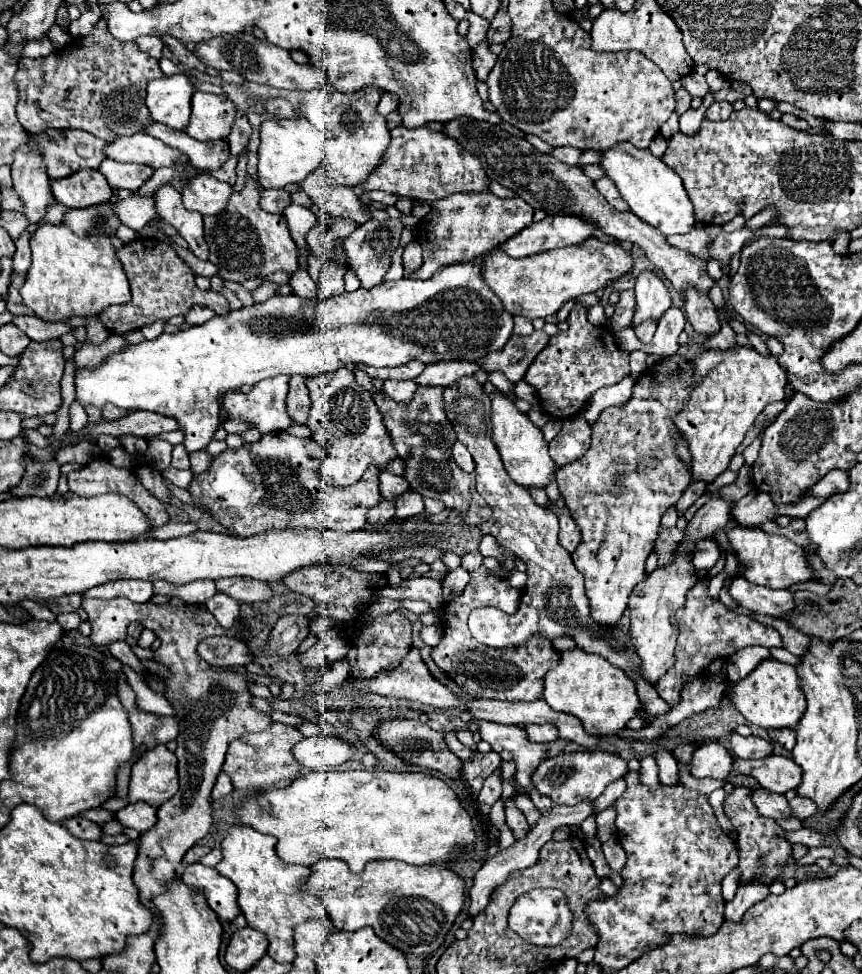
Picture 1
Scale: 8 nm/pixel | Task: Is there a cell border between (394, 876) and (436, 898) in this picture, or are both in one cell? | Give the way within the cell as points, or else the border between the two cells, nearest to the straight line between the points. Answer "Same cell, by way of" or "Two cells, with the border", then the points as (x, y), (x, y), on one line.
Same cell, by way of (422, 890)

